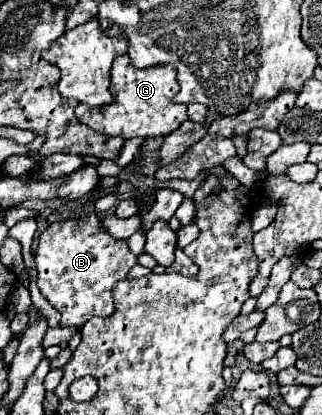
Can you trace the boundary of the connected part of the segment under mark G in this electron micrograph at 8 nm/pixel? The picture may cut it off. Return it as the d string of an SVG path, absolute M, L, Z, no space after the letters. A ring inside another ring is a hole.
M124 54L116 58L112 66L112 94L114 94L114 102L106 106L90 108L80 104L76 108L78 120L104 136L122 136L124 140L166 136L178 130L180 124L188 120L186 106L174 102L174 96L178 94L178 86L176 86L174 70L170 66L152 66L140 70Z

